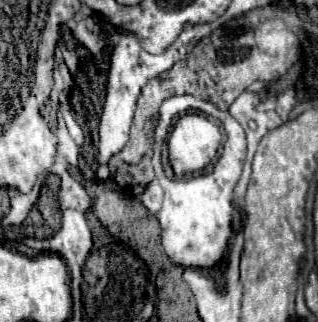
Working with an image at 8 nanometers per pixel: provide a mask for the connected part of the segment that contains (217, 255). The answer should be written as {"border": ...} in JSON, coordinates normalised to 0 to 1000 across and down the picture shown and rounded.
{"border":[[[544,298],[531,311],[513,317],[513,329],[500,335],[494,354],[494,391],[481,410],[481,522],[494,540],[494,559],[506,565],[513,590],[519,590],[519,615],[513,615],[513,646],[494,665],[500,689],[506,689],[506,752],[513,752],[513,776],[525,783],[525,795],[569,826],[619,826],[619,832],[657,832],[670,820],[682,820],[701,801],[701,783],[714,770],[714,752],[733,727],[733,584],[745,571],[745,534],[739,516],[708,522],[708,540],[695,540],[695,522],[676,522],[676,571],[670,571],[670,540],[664,547],[638,547],[638,559],[531,559],[513,540],[506,522],[506,453],[513,453],[513,429],[525,416],[525,398],[538,391],[544,360],[626,329],[632,348],[664,354],[676,366],[689,366],[708,385],[708,404],[764,404],[758,385],[714,348],[714,342],[689,342],[676,323],[645,317],[632,304],[613,298]]]}

